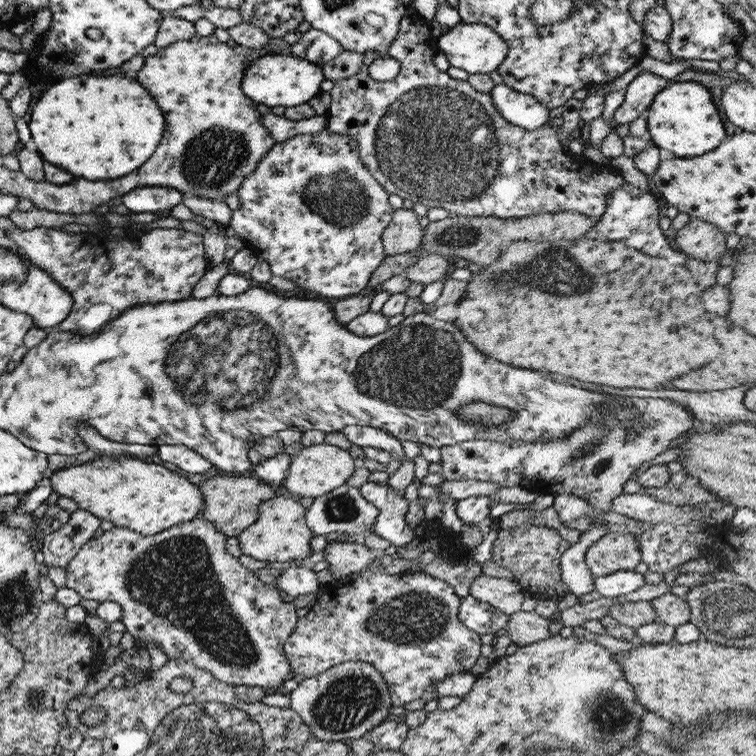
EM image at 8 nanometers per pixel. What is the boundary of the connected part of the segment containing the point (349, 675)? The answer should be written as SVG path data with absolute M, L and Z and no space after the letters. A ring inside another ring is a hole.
M347 661L312 677L296 679L287 692L291 709L317 740L345 741L363 736L372 726L391 717L388 688L371 664Z

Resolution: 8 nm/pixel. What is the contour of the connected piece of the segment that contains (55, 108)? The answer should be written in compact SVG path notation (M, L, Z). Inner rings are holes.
M116 69L113 75L109 76L87 76L87 73L83 73L77 76L65 77L58 80L55 84L48 86L39 95L35 105L31 109L31 117L29 122L26 123L30 132L30 146L38 153L38 155L48 162L73 174L73 176L81 176L85 180L111 180L111 178L119 178L119 176L125 176L129 172L133 172L137 166L141 166L157 148L161 135L164 131L164 118L157 106L157 103L151 98L151 95L134 79L133 76L126 76L121 73L121 69Z

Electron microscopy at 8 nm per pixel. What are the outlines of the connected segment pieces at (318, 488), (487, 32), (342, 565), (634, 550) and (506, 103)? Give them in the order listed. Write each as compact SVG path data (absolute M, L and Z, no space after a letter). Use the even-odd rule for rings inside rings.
M323 442L307 448L303 447L295 456L290 457L290 463L279 490L291 497L315 498L345 484L355 467L352 456L337 446L330 446Z
M459 21L455 26L447 29L445 34L439 35L438 51L445 54L450 66L461 68L467 74L489 74L493 72L505 60L507 54L507 44L494 30L484 24L467 24Z
M331 538L323 547L322 552L325 562L329 564L330 574L344 579L369 566L377 555L377 552L354 539L340 543Z
M623 531L605 533L584 554L592 577L602 577L617 571L633 571L641 560L635 536Z
M503 83L493 85L489 93L494 108L508 123L535 130L549 120L548 108L529 94L517 92Z

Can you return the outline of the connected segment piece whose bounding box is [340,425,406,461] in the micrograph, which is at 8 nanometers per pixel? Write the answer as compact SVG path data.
M347 425L340 431L352 446L377 448L389 453L393 458L398 456L402 461L406 459L401 442L381 429L371 426Z

